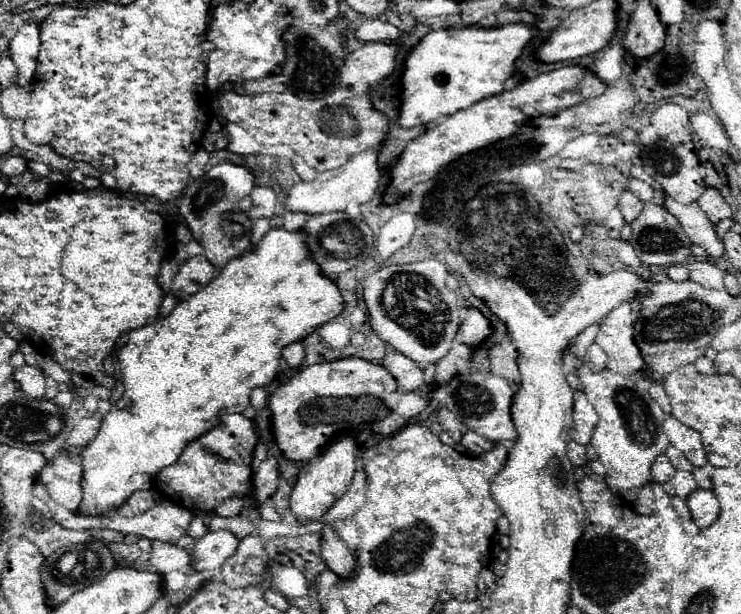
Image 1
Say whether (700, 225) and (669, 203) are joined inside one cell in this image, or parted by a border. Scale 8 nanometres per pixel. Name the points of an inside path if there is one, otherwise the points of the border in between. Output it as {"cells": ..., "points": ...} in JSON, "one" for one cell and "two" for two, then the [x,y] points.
{"cells":"one","points":[[686,212]]}

